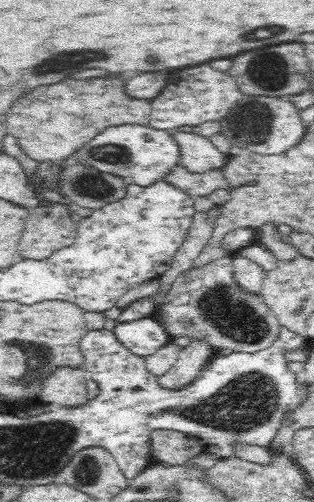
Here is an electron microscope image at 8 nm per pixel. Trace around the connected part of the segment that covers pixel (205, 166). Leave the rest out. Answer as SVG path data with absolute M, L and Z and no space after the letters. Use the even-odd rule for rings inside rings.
M177 128L168 130L168 134L179 150L178 161L189 171L217 170L225 163L227 155L219 152L209 138Z

